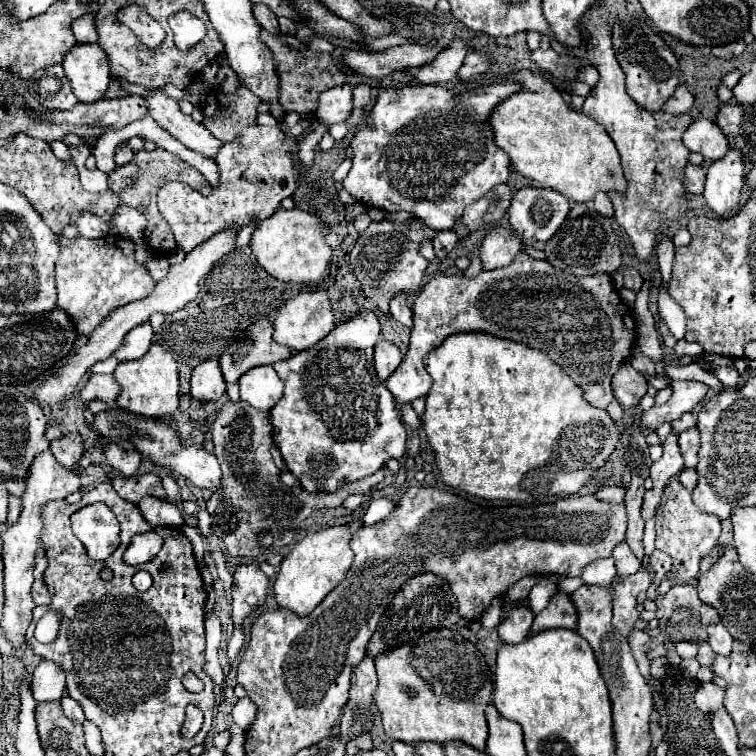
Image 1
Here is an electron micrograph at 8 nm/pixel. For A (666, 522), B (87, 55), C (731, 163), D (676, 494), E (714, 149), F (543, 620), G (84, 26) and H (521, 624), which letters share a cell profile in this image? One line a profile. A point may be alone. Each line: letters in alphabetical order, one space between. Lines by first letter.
A D
B
C
E
F
G
H

